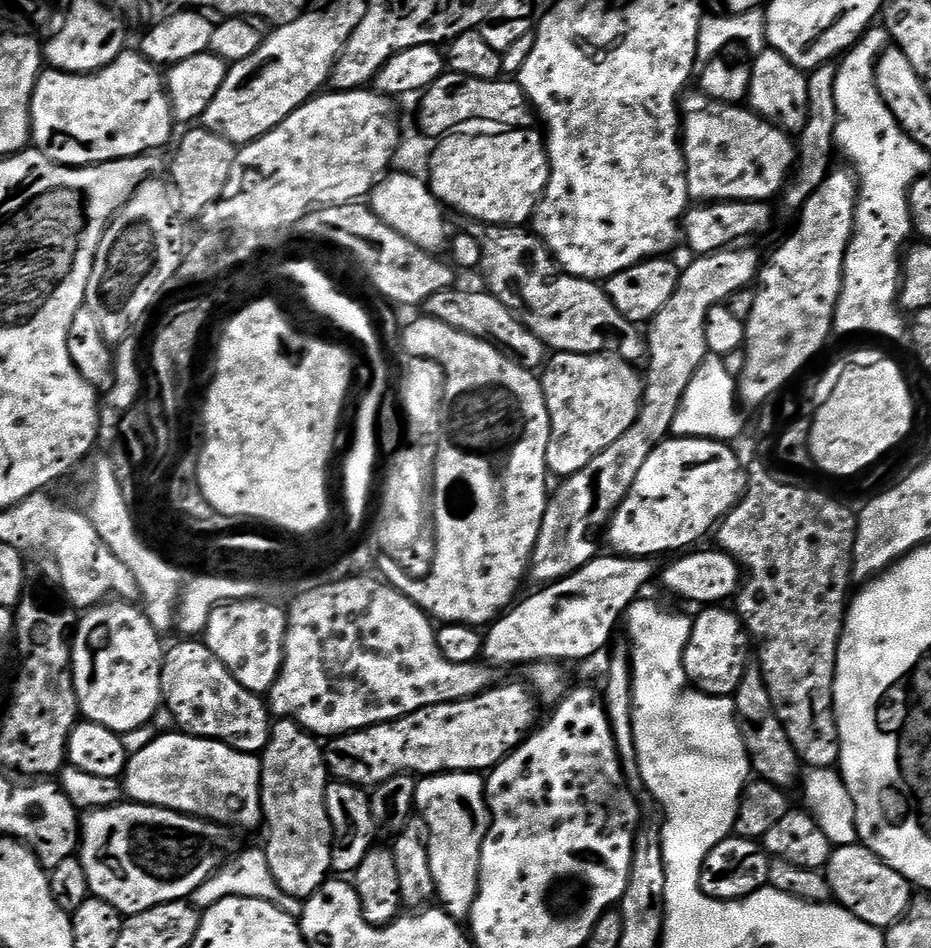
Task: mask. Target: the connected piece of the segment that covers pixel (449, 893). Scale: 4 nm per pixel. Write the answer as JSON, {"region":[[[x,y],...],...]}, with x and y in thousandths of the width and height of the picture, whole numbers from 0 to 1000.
{"region":[[[475,814],[472,819],[454,820],[447,829],[447,852],[455,870],[460,872],[462,922],[466,922],[468,945],[479,961],[495,973],[502,972],[506,967],[516,934],[518,888],[524,879],[526,864],[524,845],[520,838],[521,826],[521,820],[513,814]]]}

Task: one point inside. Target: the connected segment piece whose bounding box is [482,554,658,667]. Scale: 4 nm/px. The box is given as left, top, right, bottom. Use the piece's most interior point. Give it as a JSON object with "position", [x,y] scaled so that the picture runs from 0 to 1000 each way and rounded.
{"position":[615,652]}

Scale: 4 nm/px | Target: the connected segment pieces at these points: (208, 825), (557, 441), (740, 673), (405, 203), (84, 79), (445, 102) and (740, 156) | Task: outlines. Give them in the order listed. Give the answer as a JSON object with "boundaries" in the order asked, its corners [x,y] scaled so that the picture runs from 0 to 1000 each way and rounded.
{"boundaries":[[[[130,846],[120,852],[105,852],[96,855],[89,862],[86,871],[86,893],[84,902],[88,914],[92,918],[92,926],[95,927],[96,942],[104,949],[113,949],[118,951],[118,956],[122,956],[134,967],[147,966],[157,960],[161,960],[171,954],[178,951],[187,951],[188,949],[202,949],[206,942],[213,939],[218,931],[229,924],[230,915],[228,915],[228,893],[236,895],[241,890],[241,882],[237,870],[228,868],[227,865],[216,865],[214,861],[199,861],[191,857],[185,857],[180,852],[166,852],[163,848],[147,848],[145,846]]],[[[598,371],[582,392],[584,419],[591,437],[591,470],[586,492],[594,503],[621,500],[651,470],[664,466],[685,441],[692,425],[692,401],[680,385],[662,373]]],[[[760,639],[756,646],[743,655],[743,668],[739,674],[739,680],[735,687],[735,706],[739,712],[740,723],[745,724],[747,729],[757,730],[760,734],[786,734],[799,714],[799,708],[806,704],[803,696],[803,678],[806,672],[789,645],[778,639]]],[[[426,180],[414,185],[397,204],[397,218],[406,230],[410,230],[410,234],[415,234],[415,238],[427,243],[432,251],[440,251],[445,259],[465,268],[476,267],[476,262],[478,265],[482,261],[483,244],[477,233],[478,220],[459,193],[449,188]]],[[[134,53],[127,61],[122,61],[122,65],[118,65],[118,70],[114,70],[104,76],[99,76],[95,80],[59,74],[44,75],[41,86],[37,91],[37,99],[34,100],[33,151],[38,153],[41,159],[53,165],[58,171],[70,173],[76,177],[93,177],[96,173],[113,173],[119,169],[130,169],[131,167],[140,167],[141,165],[154,165],[166,161],[169,158],[172,158],[168,156],[174,155],[184,146],[185,131],[187,132],[185,105],[180,102],[177,81],[169,69],[158,63],[154,57],[146,53],[143,53],[143,55],[142,53]]],[[[478,75],[476,80],[470,81],[461,93],[455,94],[450,105],[450,138],[459,145],[476,146],[497,136],[494,134],[505,130],[506,127],[521,127],[522,130],[528,131],[524,133],[536,133],[541,137],[570,135],[578,127],[571,111],[564,105],[557,88],[550,82],[519,84],[501,82],[501,78]]],[[[755,97],[736,100],[733,105],[733,151],[735,171],[739,182],[739,205],[748,213],[772,213],[774,211],[820,211],[828,212],[828,207],[841,204],[854,176],[855,152],[852,145],[820,127],[807,113],[795,110],[774,110],[772,105],[762,105]]]]}

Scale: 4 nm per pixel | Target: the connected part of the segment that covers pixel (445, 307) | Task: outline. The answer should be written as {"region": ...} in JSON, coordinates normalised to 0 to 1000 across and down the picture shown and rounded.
{"region":[[[487,302],[456,316],[453,325],[470,340],[479,340],[479,344],[488,344],[488,348],[496,348],[509,357],[530,363],[538,373],[556,386],[568,390],[579,389],[585,383],[586,368],[578,352],[570,350],[562,336],[544,323],[539,323],[539,319],[535,319],[535,314],[531,314],[527,308],[515,307],[497,308],[493,302]]]}

